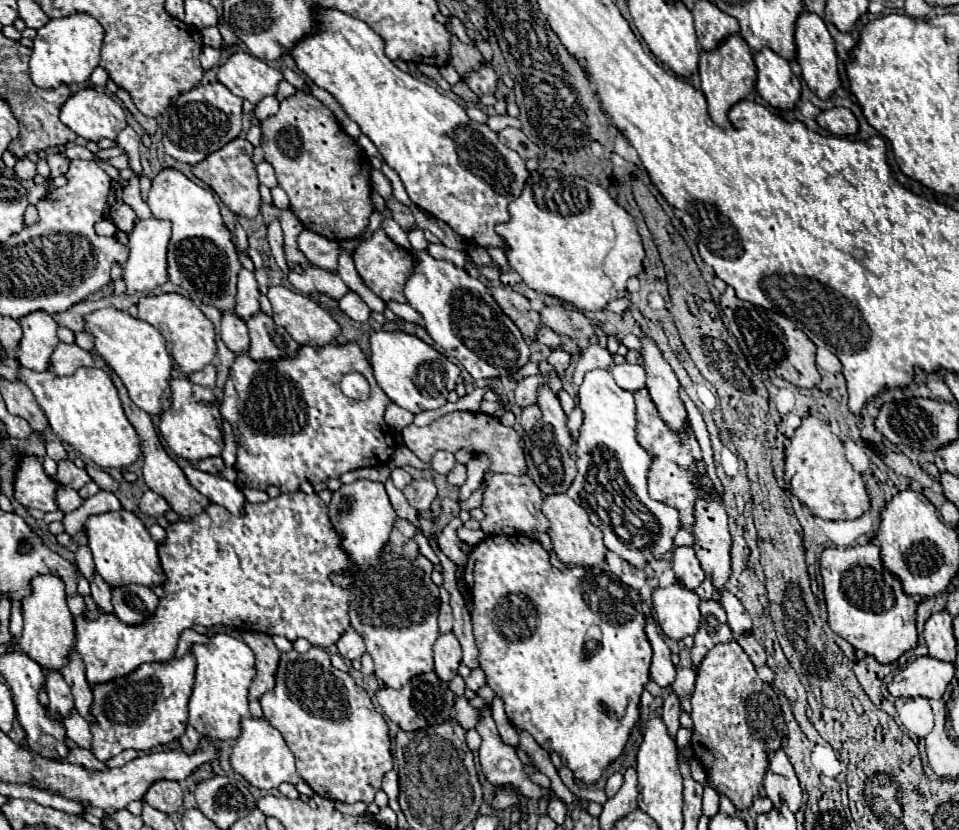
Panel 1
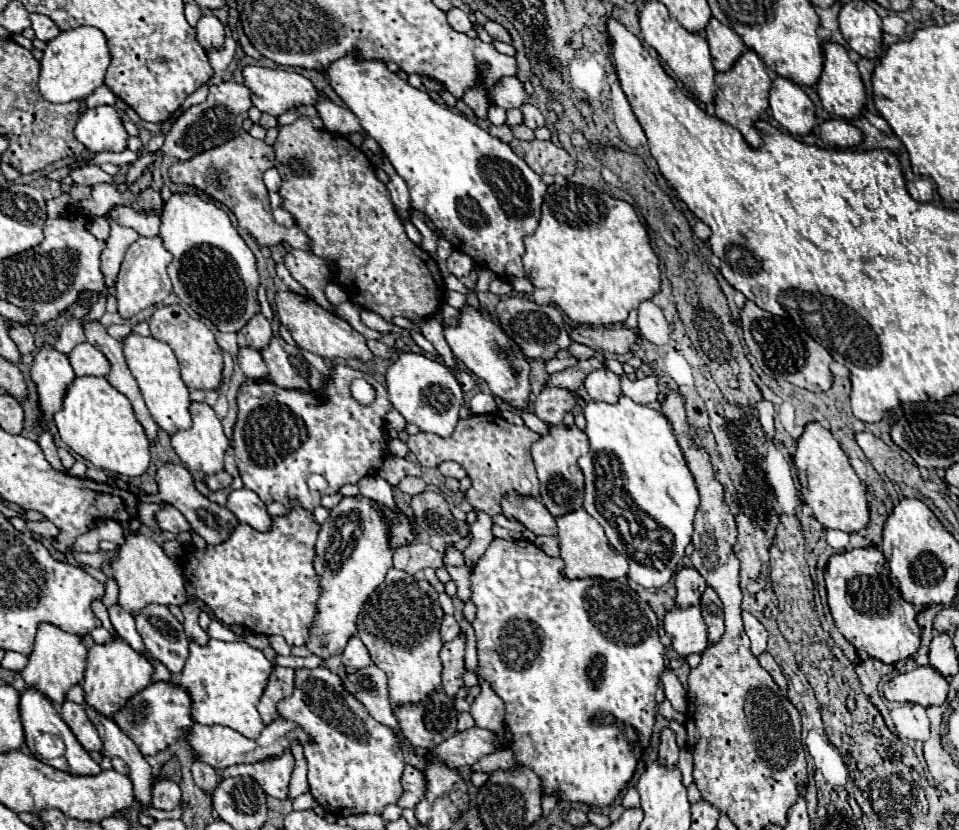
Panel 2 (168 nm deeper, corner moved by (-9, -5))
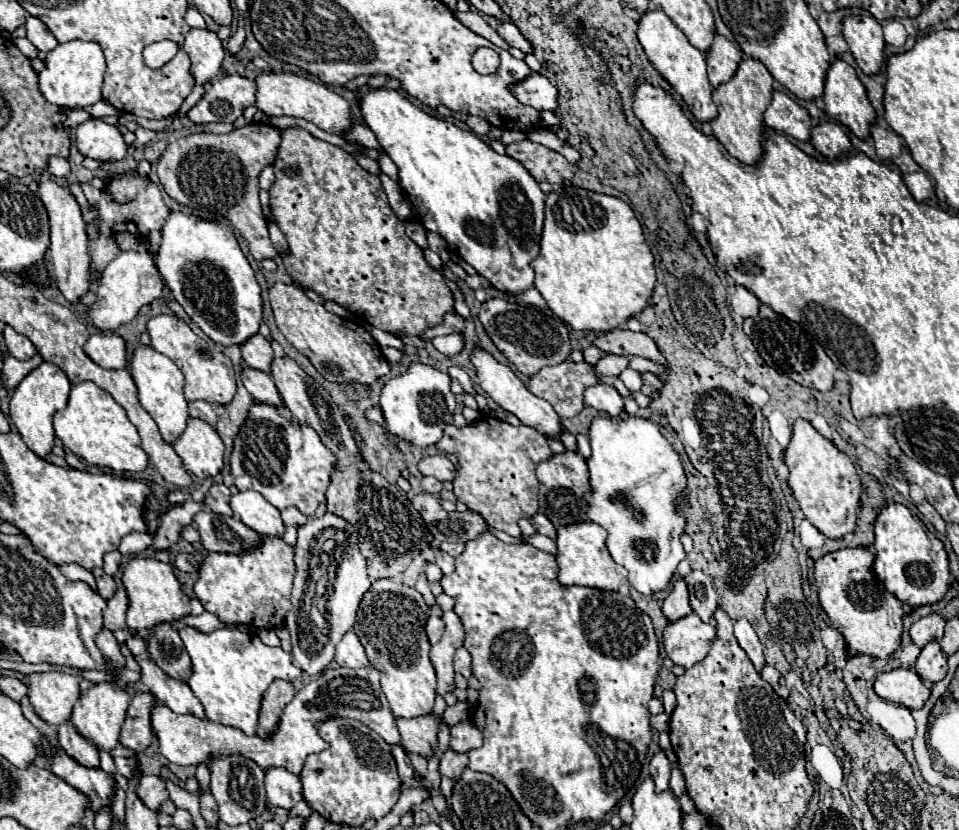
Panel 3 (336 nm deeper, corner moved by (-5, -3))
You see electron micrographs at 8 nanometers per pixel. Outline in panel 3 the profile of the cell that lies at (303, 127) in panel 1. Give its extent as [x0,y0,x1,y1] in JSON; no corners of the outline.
[270,127,454,347]

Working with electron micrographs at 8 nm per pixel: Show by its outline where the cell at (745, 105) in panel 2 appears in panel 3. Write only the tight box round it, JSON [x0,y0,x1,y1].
[710,57,774,163]

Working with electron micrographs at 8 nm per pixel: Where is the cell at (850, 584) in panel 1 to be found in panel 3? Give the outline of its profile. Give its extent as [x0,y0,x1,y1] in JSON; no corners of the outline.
[814,547,904,659]

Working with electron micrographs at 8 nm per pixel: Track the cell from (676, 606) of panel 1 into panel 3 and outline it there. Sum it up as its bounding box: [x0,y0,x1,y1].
[662,613,716,669]

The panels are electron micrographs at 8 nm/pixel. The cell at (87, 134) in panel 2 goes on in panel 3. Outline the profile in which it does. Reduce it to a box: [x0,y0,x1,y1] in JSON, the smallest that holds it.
[76,117,126,161]

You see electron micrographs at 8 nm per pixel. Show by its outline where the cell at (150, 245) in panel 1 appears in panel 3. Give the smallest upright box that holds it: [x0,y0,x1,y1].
[88,251,162,331]

